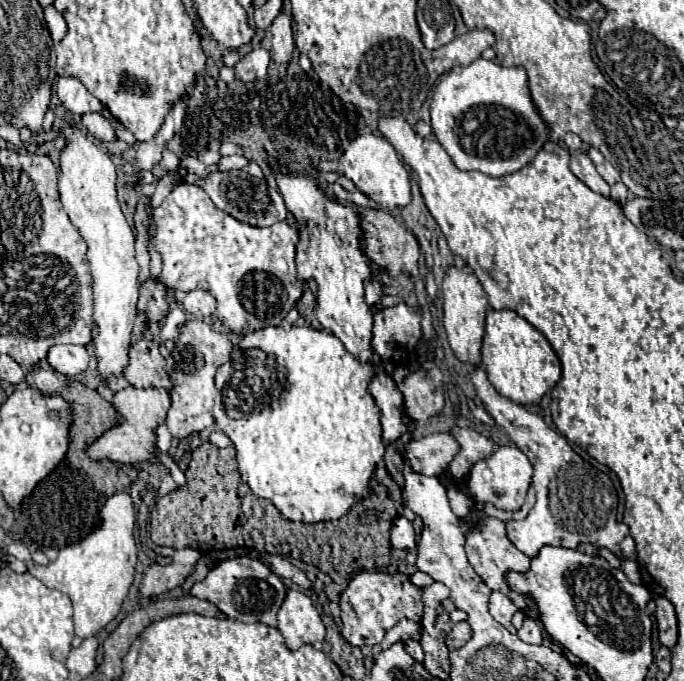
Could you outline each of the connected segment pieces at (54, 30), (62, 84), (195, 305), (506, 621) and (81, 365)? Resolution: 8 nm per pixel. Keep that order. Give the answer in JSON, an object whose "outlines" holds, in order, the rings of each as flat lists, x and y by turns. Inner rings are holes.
{"outlines":[[[47,6,45,8,45,22,47,22,47,28,51,32,53,42,59,42,67,32,67,24,65,24,63,16,53,6]],[[61,76,59,78,57,96,63,102,63,106,77,116,87,114,87,112,101,112,103,110,103,102,99,102,87,90,87,86,83,86,77,78,71,78,71,76]],[[191,290,183,300,183,308,195,318,209,318,215,312,217,302,207,290]],[[493,590,491,598,489,598,489,612,491,616,505,628,511,626,511,616,517,612,517,606,511,602,511,598,507,598,503,592]],[[55,344,47,352,47,362,63,376,77,376,87,370,89,354,87,354,85,346]]]}

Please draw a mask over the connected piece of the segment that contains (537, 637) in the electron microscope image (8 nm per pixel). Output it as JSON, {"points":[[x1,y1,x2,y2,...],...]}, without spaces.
{"points":[[525,618,525,622,523,622,521,630,517,632,517,636,527,644,541,644,543,642,543,632,537,626,537,622,533,622,531,618]]}

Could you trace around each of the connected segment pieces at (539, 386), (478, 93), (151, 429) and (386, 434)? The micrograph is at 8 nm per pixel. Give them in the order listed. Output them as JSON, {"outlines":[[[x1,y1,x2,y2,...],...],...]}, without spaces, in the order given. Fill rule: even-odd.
{"outlines":[[[487,310,481,366,495,390,515,404,535,404,561,380,561,362,547,338,513,310]],[[477,58,467,68,463,68,463,72,443,74,433,90,429,110,433,134,459,170,481,170,483,174,495,178,517,172,541,150,543,142,549,138,549,128,531,102,525,70,517,66,505,68,485,58]],[[133,386,115,392,113,396,113,406,121,414,121,422,107,430,103,436,99,436,89,448,87,456,91,460,103,460,109,458,113,462,121,464,133,464,133,462,157,462,155,458,155,428,165,422,165,414,171,406,169,394,165,388,145,388,137,390]],[[379,372,369,384,371,396,375,398,381,410,381,424,383,424,383,440,395,442,407,430,407,416,403,414,403,396,397,390,393,378]]]}

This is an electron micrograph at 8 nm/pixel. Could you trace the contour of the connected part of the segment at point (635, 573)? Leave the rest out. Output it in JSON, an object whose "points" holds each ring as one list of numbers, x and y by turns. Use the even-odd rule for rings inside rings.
{"points":[[623,558,623,560,621,560,621,570,625,572,625,576,627,576,633,584,639,584,639,582,641,582,639,566,637,566,635,560,631,560,631,558]]}

